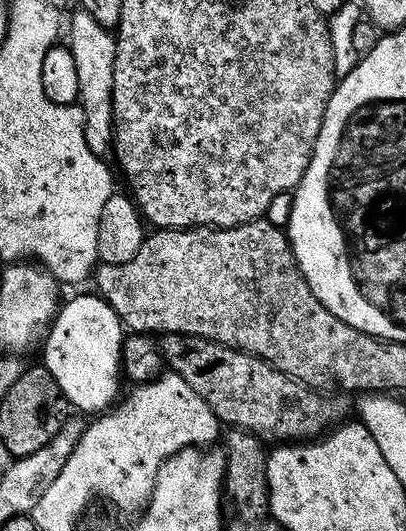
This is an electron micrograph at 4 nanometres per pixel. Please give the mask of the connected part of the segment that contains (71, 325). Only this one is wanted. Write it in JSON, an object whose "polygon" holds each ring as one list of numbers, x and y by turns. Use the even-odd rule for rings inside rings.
{"polygon":[[96,292,81,293,58,308,43,338,43,364,51,371,55,383,59,383,59,391,72,408,74,405,85,413,93,413,89,415,100,415,118,400,123,386,122,336,119,315]]}

